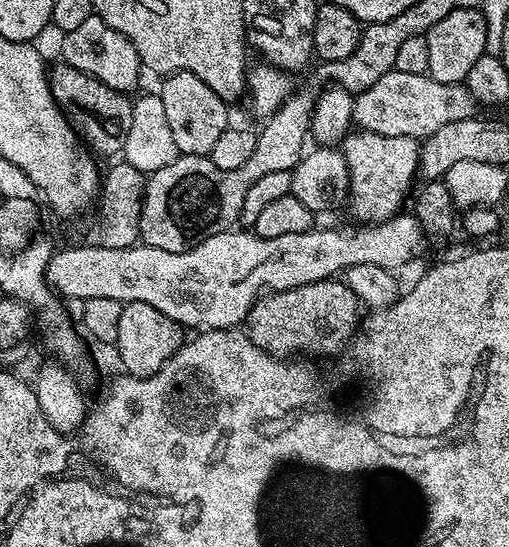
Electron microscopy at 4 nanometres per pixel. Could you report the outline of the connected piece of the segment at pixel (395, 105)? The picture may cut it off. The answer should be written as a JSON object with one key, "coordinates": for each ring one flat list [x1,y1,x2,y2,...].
{"coordinates":[[396,70,383,73,371,89,353,101,353,121,362,131,383,133,387,137,411,137,424,141,439,125,463,121,478,114,479,104,464,83,435,81,428,73,403,73]]}

